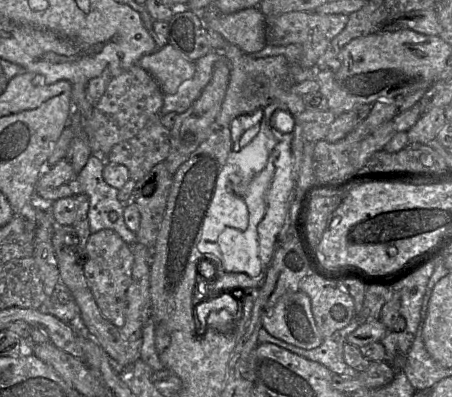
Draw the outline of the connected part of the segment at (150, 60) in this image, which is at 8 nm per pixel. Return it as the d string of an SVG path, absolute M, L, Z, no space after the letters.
M165 44L160 50L143 56L139 66L150 73L158 82L164 94L175 94L179 87L192 79L195 73L195 61L191 61L171 44Z

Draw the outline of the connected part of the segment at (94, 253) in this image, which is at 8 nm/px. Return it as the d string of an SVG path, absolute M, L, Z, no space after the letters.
M103 229L92 233L84 250L84 276L103 317L121 329L125 324L127 291L132 284L133 254L115 231Z

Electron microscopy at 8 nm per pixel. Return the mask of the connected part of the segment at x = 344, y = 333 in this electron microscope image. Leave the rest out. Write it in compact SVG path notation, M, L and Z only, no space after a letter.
M355 314L349 325L336 331L330 337L324 338L322 344L312 350L305 350L281 341L271 336L264 328L260 329L258 339L259 343L275 344L305 359L318 362L341 377L356 378L360 372L356 371L345 362L344 346L347 343L348 336L363 322L365 322L365 319L361 319L359 315Z

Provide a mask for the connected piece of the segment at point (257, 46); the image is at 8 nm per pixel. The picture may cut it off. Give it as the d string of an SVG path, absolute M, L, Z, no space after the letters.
M258 7L231 14L210 16L207 24L244 53L259 52L267 45L266 17Z

